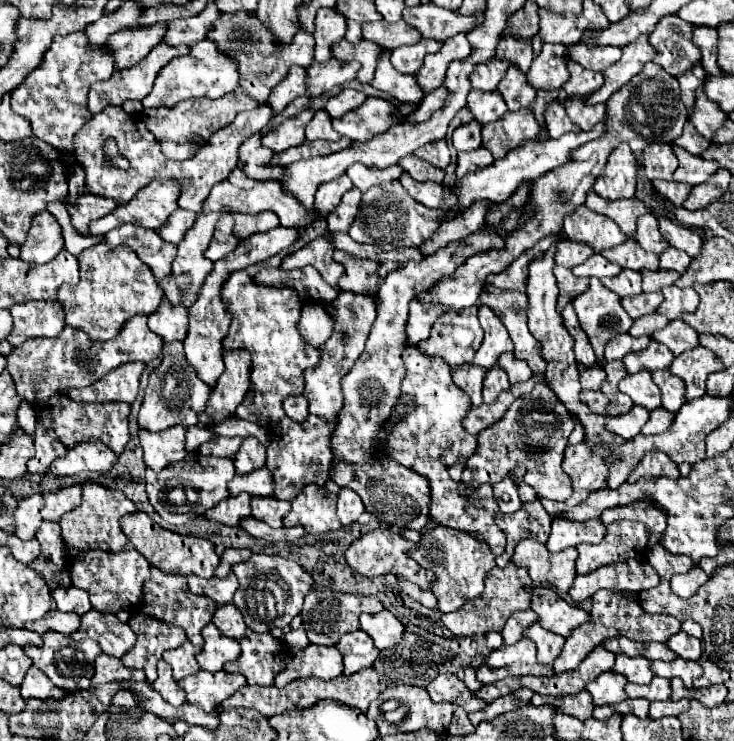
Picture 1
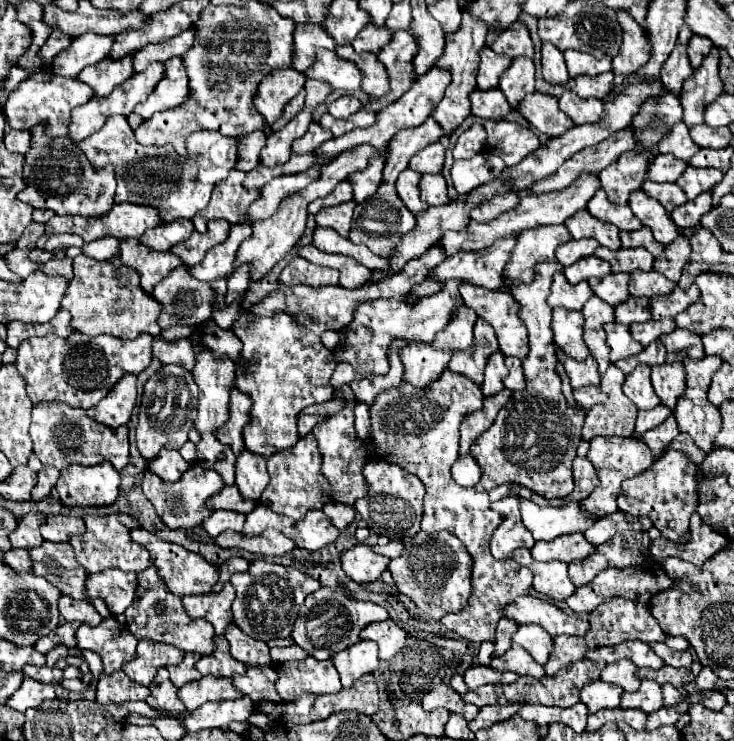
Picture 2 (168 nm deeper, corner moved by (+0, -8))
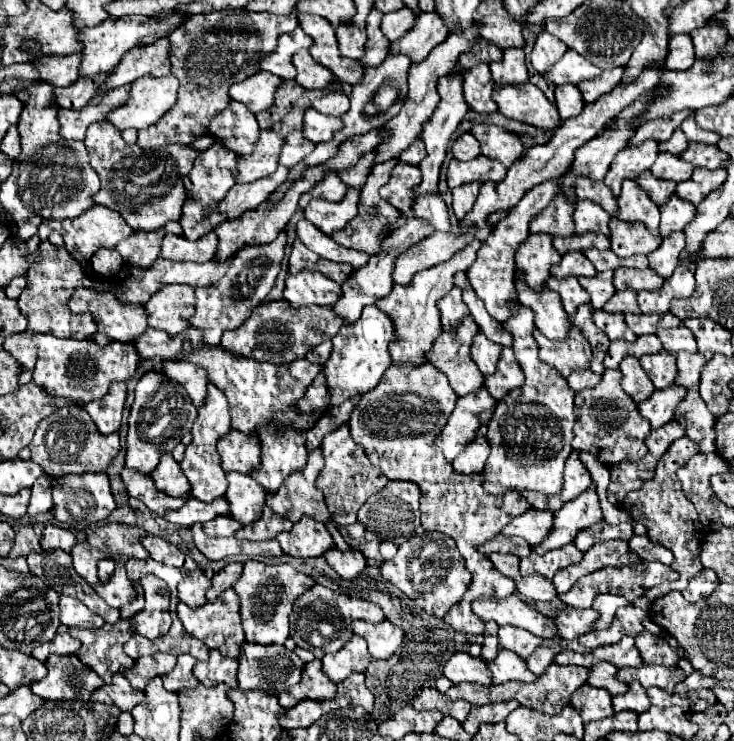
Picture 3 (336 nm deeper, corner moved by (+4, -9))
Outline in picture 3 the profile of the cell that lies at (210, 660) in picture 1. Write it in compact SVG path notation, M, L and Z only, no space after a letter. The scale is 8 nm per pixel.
M211 651L209 661L199 661L193 667L193 675L205 687L215 687L219 683L237 687L237 663L235 659L223 657L219 651Z

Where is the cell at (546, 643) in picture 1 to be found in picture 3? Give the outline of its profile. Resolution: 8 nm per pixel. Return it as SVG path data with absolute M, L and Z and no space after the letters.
M505 625L505 627L499 627L499 643L501 647L515 651L519 657L529 657L541 645L541 639L537 639L537 635L525 629Z

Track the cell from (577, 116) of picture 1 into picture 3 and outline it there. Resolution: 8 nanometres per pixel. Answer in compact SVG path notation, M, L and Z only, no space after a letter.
M561 85L561 87L555 87L555 105L561 119L565 121L569 117L579 115L585 101L581 99L581 93L577 91L575 85Z

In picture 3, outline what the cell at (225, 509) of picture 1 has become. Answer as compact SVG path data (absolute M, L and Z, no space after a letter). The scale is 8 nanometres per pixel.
M221 515L217 519L211 519L203 525L203 531L211 537L231 537L235 535L235 531L239 531L243 525L237 523L233 517L229 515Z

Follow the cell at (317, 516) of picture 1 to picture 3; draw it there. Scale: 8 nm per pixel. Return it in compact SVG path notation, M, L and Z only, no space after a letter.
M303 517L293 525L291 531L279 533L277 541L281 543L283 553L291 557L321 557L335 545L325 523L319 523L311 517Z

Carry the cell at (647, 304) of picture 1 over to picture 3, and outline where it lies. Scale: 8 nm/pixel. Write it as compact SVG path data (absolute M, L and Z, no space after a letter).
M615 291L615 295L603 307L607 313L637 313L637 293L635 291Z

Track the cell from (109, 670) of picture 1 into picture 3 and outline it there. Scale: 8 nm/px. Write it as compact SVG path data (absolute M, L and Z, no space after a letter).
M121 673L113 675L113 681L109 685L103 685L91 695L91 701L113 705L119 711L131 711L135 705L141 703L141 699L145 699L143 691L133 689Z

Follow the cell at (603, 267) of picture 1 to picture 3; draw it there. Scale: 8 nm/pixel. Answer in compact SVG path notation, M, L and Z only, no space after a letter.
M569 251L563 255L561 263L557 267L553 267L553 277L579 277L579 275L585 275L585 277L593 277L597 271L595 267L589 263L589 259L579 253L579 251Z

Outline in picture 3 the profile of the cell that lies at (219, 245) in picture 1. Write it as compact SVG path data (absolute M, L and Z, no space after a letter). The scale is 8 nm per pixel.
M213 231L203 235L197 241L189 241L183 235L165 235L159 257L173 259L173 261L193 261L193 263L207 263L215 257L217 237Z

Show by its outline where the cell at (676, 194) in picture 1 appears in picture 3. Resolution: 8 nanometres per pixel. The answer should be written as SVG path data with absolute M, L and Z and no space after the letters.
M645 171L641 177L637 177L637 183L649 193L649 197L661 205L667 201L667 197L675 191L675 183L669 183L669 181L661 181L657 179L655 175L651 175L651 171Z

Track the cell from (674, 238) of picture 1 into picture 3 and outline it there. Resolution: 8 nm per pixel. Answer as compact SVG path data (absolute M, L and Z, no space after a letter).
M625 181L621 187L621 195L617 199L619 219L623 221L641 221L653 235L659 235L659 207L641 191L635 181Z

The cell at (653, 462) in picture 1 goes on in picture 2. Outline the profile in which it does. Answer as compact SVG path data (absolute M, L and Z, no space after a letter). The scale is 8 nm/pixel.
M677 450L665 452L649 470L643 470L641 474L627 478L621 484L621 494L617 498L619 510L633 514L633 516L647 516L651 518L653 526L661 530L663 536L673 538L673 542L679 542L681 530L689 530L689 518L695 512L697 506L697 486L695 486L695 474L697 466L685 458L685 454Z

